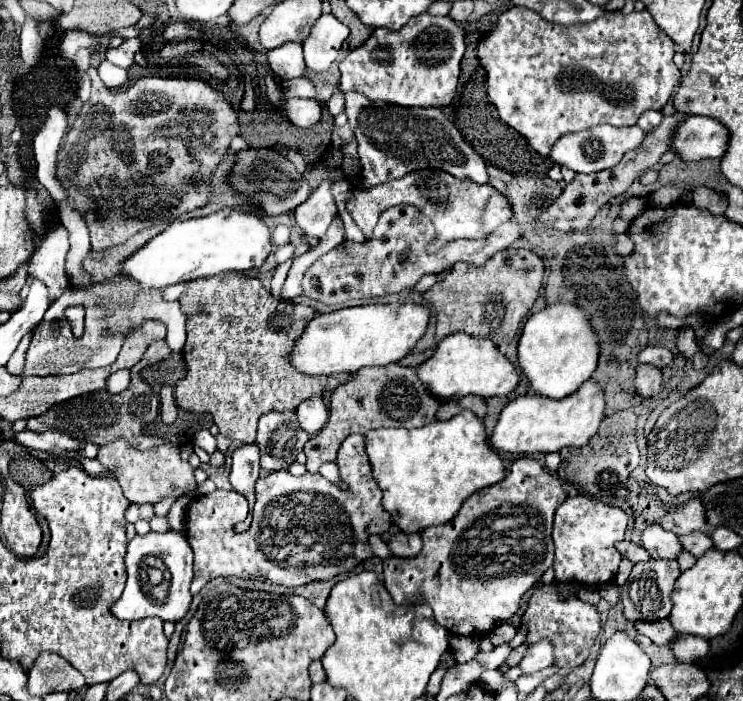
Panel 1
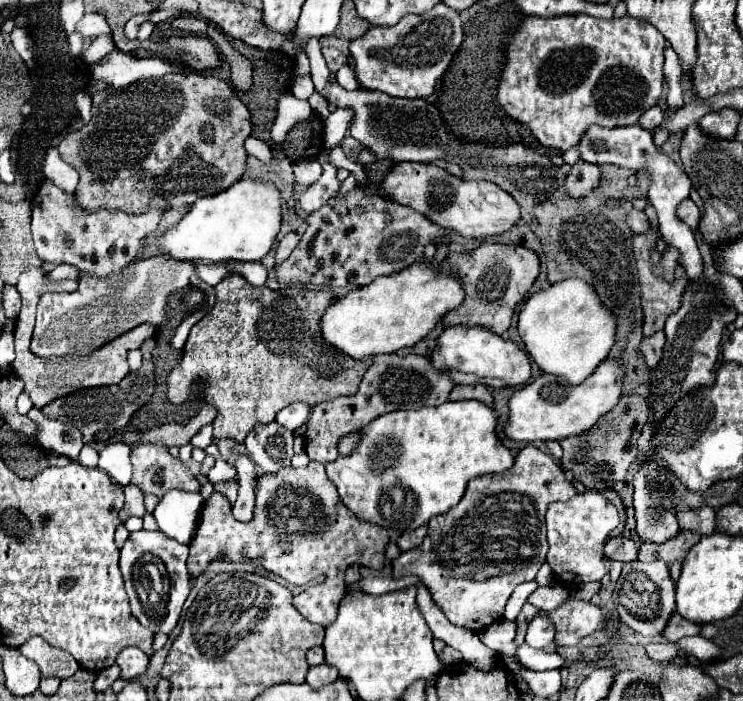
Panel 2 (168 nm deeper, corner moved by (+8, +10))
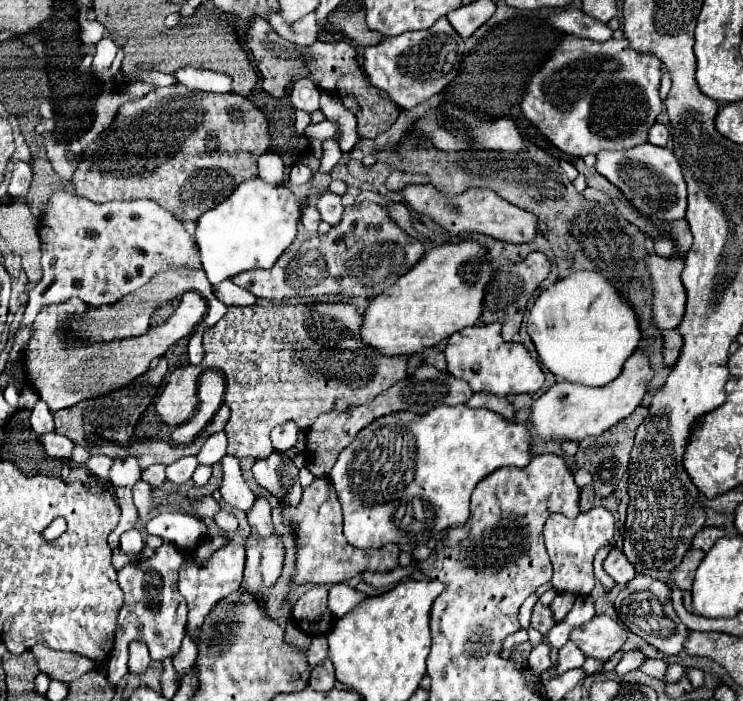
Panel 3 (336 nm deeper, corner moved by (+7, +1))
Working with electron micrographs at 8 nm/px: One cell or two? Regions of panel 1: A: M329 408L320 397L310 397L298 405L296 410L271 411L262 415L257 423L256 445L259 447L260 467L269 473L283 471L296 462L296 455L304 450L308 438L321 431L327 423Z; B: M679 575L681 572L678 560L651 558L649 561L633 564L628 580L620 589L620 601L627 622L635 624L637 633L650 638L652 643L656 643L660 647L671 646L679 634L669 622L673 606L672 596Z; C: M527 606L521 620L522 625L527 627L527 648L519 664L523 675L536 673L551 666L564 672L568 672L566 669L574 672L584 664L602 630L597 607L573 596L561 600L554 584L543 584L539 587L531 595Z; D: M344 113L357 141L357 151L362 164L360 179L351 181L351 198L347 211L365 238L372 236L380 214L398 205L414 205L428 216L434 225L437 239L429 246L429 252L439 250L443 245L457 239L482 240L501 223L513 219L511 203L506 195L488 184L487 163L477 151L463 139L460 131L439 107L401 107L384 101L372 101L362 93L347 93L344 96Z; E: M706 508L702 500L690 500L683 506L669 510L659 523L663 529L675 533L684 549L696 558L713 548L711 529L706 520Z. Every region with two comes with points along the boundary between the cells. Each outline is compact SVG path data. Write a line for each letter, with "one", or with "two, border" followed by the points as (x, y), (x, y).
A: two, border (295, 410), (298, 425), (309, 436)
B: two, border (668, 619), (636, 621), (634, 623)
C: two, border (527, 646), (540, 638), (546, 637), (552, 643), (553, 665)
D: two, border (360, 179), (362, 187), (371, 187), (417, 169), (438, 169), (459, 180), (487, 184)
E: two, border (709, 535), (700, 531), (692, 531), (679, 536)

